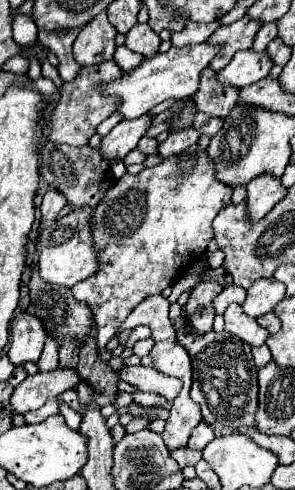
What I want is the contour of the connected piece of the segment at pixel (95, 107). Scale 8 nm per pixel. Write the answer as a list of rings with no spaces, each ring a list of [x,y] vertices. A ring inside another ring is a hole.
[[[111,59],[111,61],[105,61],[105,63],[95,65],[95,67],[83,67],[73,83],[65,83],[61,87],[61,99],[59,99],[57,107],[53,109],[51,117],[47,119],[49,141],[67,143],[73,147],[87,145],[89,137],[97,131],[99,123],[105,121],[109,115],[113,115],[117,105],[119,105],[117,97],[105,97],[105,95],[97,93],[95,85],[101,81],[111,81],[113,77],[119,77],[119,75],[121,75],[121,67]]]

